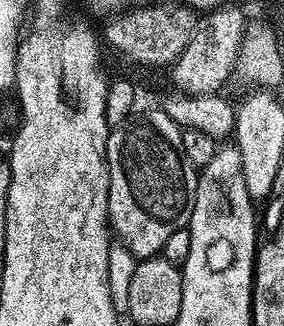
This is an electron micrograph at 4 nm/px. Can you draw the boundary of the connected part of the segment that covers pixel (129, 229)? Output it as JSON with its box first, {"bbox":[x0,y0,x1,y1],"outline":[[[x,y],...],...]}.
{"bbox":[105,107,198,259],"outline":[[[153,107],[150,113],[139,113],[110,128],[105,158],[109,168],[109,224],[112,232],[121,236],[118,237],[120,244],[144,259],[158,256],[175,231],[189,228],[191,211],[197,198],[198,170],[194,169],[187,155],[183,155],[180,125],[159,107]]]}

